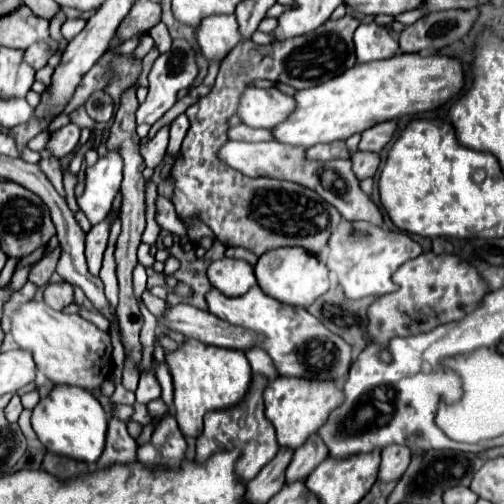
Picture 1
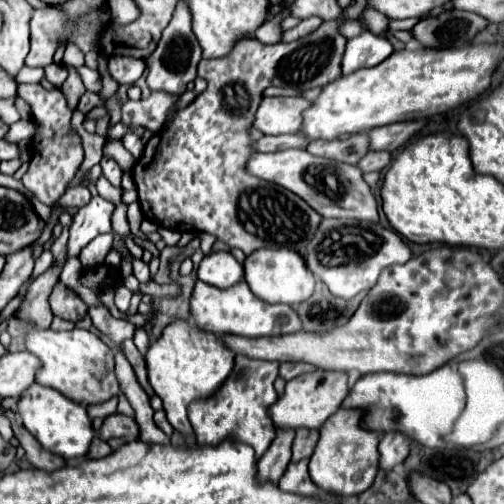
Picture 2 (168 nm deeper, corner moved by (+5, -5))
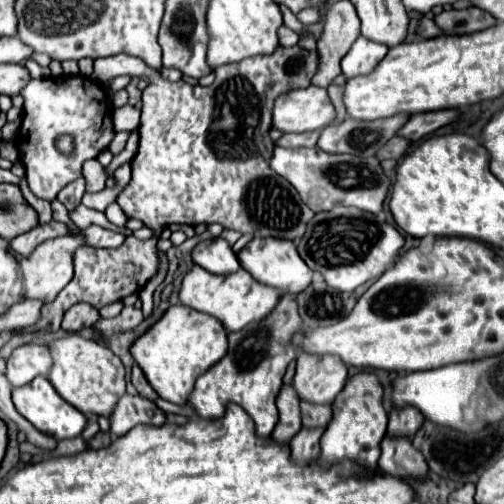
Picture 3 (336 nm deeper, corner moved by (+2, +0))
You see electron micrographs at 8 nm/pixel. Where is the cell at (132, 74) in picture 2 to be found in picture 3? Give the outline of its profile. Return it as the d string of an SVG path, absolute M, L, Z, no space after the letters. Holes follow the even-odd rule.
M294 45L294 47L278 47L274 53L270 55L254 55L254 57L248 57L244 61L238 61L238 63L226 63L226 65L220 65L214 69L214 83L210 87L202 87L202 85L188 85L184 81L178 81L178 83L168 83L160 77L160 73L154 73L154 69L150 69L148 65L144 65L142 59L138 57L130 57L130 55L112 55L112 57L104 57L104 59L96 59L94 61L94 71L92 71L92 79L100 81L100 83L106 83L110 79L114 79L118 76L130 76L141 78L142 75L148 75L152 79L152 83L142 91L142 121L140 121L140 147L138 147L138 153L136 157L130 161L132 165L132 181L130 185L118 195L116 203L122 207L122 211L126 213L126 217L136 217L140 221L144 221L146 227L154 229L156 231L156 237L162 233L164 225L200 225L200 223L220 223L224 229L232 229L232 231L238 231L238 233L250 233L252 237L276 237L276 239L288 239L288 241L294 241L298 237L304 235L306 231L306 225L310 223L310 219L314 217L314 211L298 197L296 189L282 177L278 177L274 171L270 171L268 167L268 161L270 161L270 153L274 151L274 143L272 139L268 137L268 131L272 127L272 117L268 117L268 109L270 105L274 103L274 97L290 91L290 89L298 89L298 87L308 87L310 85L310 79L314 77L314 73L318 71L318 51L308 51L308 49L302 49L300 45Z

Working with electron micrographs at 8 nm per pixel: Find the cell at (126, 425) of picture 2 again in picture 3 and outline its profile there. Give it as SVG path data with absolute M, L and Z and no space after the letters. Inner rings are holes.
M124 395L116 403L116 407L108 419L110 419L110 433L114 437L128 433L132 427L136 427L140 423L154 425L154 427L164 425L164 413L150 399L144 399L140 395L134 395L134 397Z

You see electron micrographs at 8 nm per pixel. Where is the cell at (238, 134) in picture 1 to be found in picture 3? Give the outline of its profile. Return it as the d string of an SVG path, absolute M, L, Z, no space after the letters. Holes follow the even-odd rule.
M310 131L310 133L286 133L282 135L276 145L278 147L314 147L318 141L318 131Z

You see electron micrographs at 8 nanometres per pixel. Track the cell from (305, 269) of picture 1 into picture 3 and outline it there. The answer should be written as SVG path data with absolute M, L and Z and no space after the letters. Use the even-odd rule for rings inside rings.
M254 237L240 253L238 253L238 261L240 265L260 283L276 287L284 293L290 295L298 295L304 289L310 287L312 283L312 269L302 261L302 257L298 255L298 249L292 241L278 241L278 239L260 239Z

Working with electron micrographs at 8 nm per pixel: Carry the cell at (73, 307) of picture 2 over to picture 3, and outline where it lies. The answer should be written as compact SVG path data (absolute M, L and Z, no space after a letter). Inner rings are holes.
M76 303L66 311L64 321L62 321L62 329L72 333L82 327L92 327L98 319L100 319L98 309L94 309L92 305L86 305L86 303Z

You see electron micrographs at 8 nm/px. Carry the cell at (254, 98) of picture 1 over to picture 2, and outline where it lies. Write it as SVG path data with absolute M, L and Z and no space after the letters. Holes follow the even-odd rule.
M263 98L257 114L255 128L263 134L295 134L303 126L303 110L311 106L305 98Z

